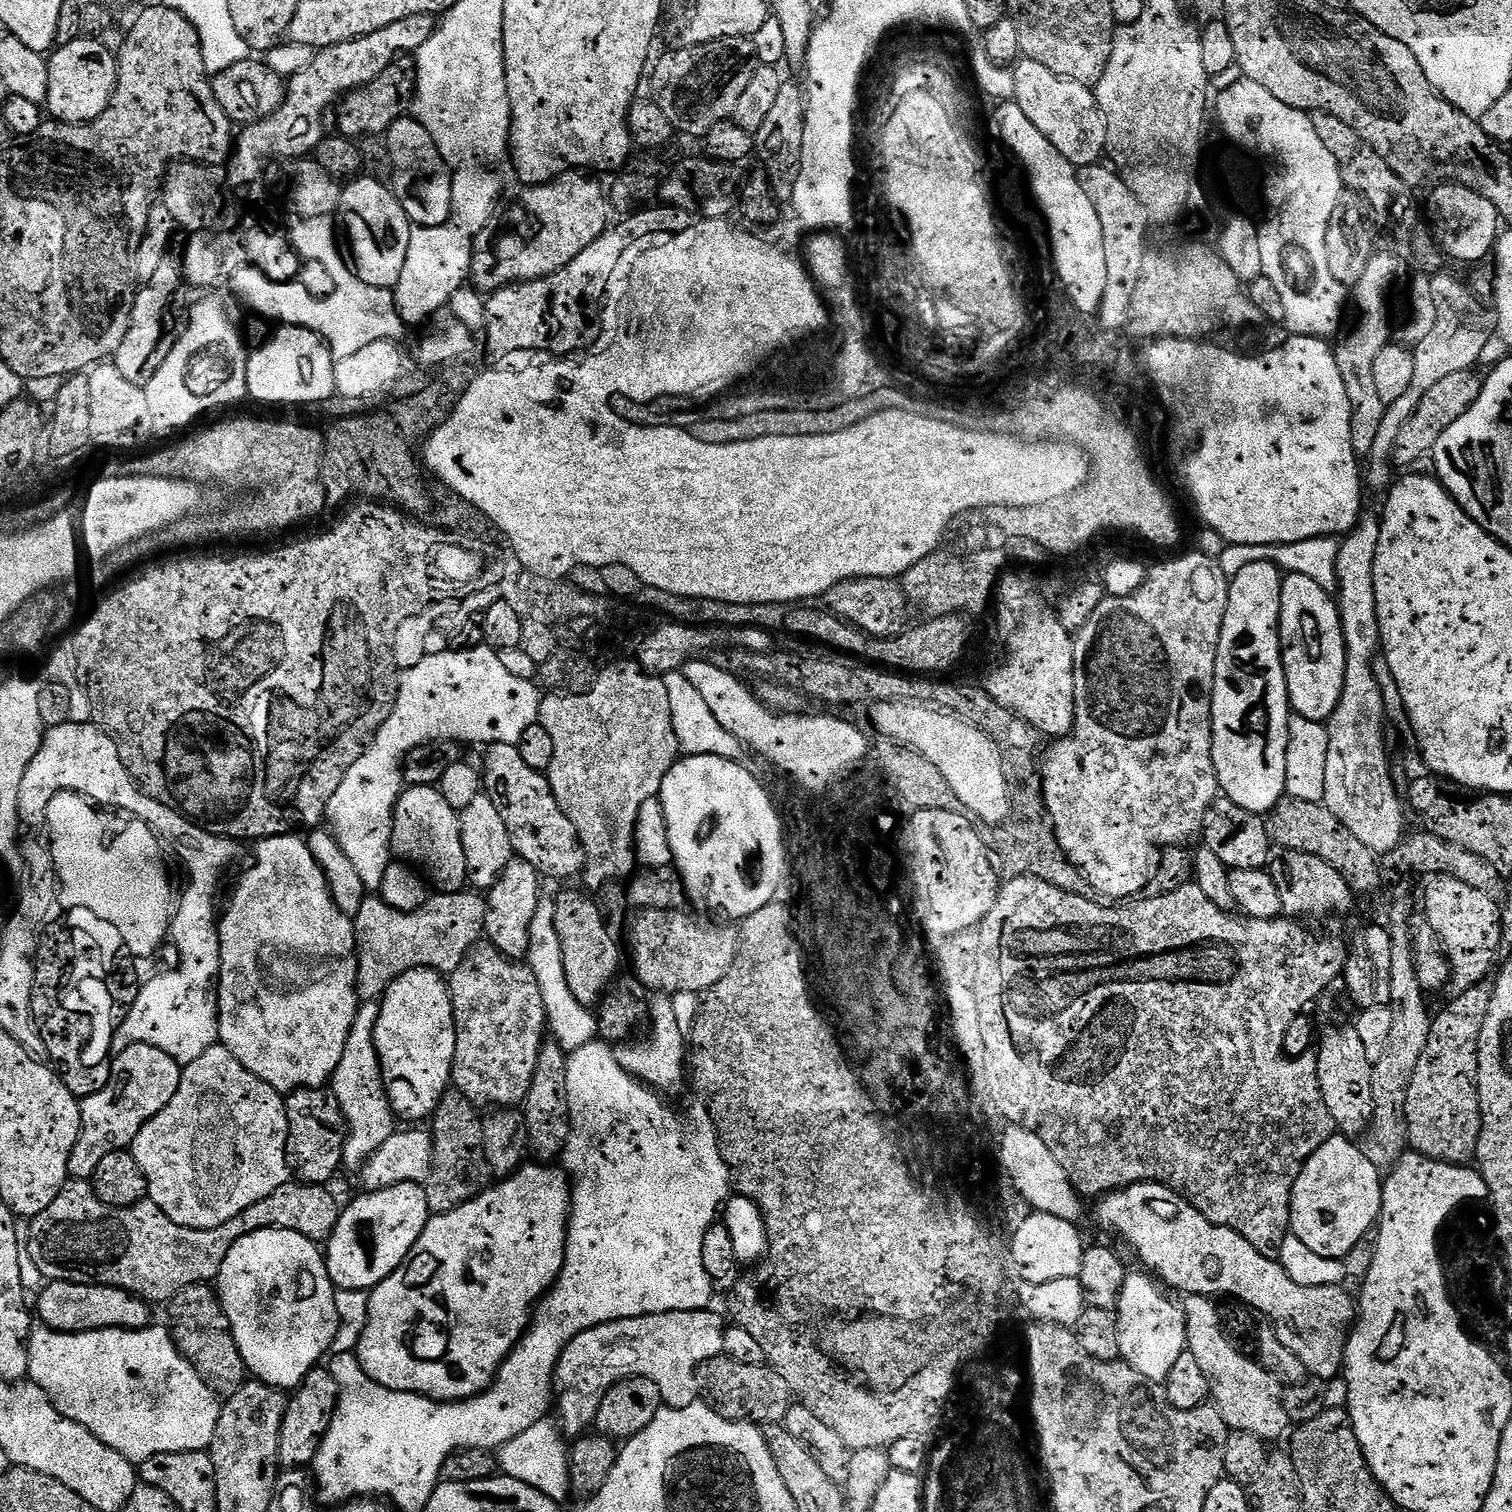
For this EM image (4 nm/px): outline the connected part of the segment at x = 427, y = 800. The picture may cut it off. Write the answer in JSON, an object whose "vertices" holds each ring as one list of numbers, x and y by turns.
{"vertices":[[408,786,401,791,392,815,392,850,401,861,436,883,441,893,465,891,468,867,466,852,462,850,460,814,442,798,439,787]]}

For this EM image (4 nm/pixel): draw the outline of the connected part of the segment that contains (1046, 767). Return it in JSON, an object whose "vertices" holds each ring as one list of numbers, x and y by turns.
{"vertices":[[1199,550,1188,552,1185,556,1176,556,1173,560,1164,560,1161,564,1156,564,1153,568,1147,569,1144,577,1144,584,1138,586,1136,590,1125,596,1109,596,1105,595,1104,601,1094,610,1094,614,1090,614,1090,618,1086,622,1086,626,1079,628,1072,641,1074,646,1074,726,1069,735,1063,737,1052,748,1052,753,1048,756,1048,761,1042,764,1042,791,1044,794,1044,811,1056,832,1056,842,1064,851,1064,856,1069,860,1076,869,1083,874,1088,883,1089,889,1093,893,1101,892,1104,897,1112,902,1124,902,1129,898,1136,898,1143,893,1144,887,1148,885,1150,879,1150,868,1148,872,1148,863,1152,860,1152,851,1163,850,1169,846,1187,845,1187,840,1192,840,1201,835,1204,831,1204,819,1206,818,1206,810,1210,810,1210,806,1215,802,1220,792,1220,783,1216,777,1214,770,1214,758,1212,757,1212,687,1214,686,1214,666,1216,665,1216,655,1218,654,1218,642,1222,634,1222,622,1226,614,1226,606,1228,605,1228,585,1230,577,1225,574,1220,565,1219,559,1215,556,1207,556,1207,554]]}

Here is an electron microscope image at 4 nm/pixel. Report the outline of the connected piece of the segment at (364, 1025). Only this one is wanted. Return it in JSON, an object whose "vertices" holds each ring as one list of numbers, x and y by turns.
{"vertices":[[365,1000,361,1003,356,1012,354,1026,350,1030,350,1038,346,1040,346,1050,342,1050,342,1062,338,1062,330,1081,330,1090,338,1098,338,1106,342,1110,346,1125,343,1162,345,1169,360,1170,394,1131,394,1113,384,1089,384,1075,380,1069,374,1040,379,1013,380,1006,377,1001]]}

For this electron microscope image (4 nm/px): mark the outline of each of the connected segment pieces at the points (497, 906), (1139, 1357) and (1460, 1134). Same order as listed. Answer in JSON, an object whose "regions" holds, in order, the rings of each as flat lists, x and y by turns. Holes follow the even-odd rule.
{"regions":[[[514,858,508,863,506,870,502,870,498,882,494,882,492,888,487,889,488,913,484,936,487,943,510,960,520,962,527,957,530,946,530,922,533,921,534,910,538,910,538,902,542,899,540,883,542,877,534,870,534,866,530,866,530,862]],[[1133,1271,1122,1286,1120,1301,1114,1309,1118,1318,1118,1342,1120,1359,1134,1366,1142,1378,1153,1382,1163,1382,1170,1369,1188,1346,1184,1309,1168,1296,1160,1293,1161,1285,1152,1284,1153,1277],[1152,1279,1152,1280,1151,1280],[1160,1287,1160,1288,1159,1288]],[[1488,977,1457,993,1431,1019,1426,1047,1414,1068,1405,1106,1409,1147,1431,1160,1448,1164,1469,1163,1476,1154,1481,1132,1480,1099,1477,1096,1477,1052,1495,981]]]}

